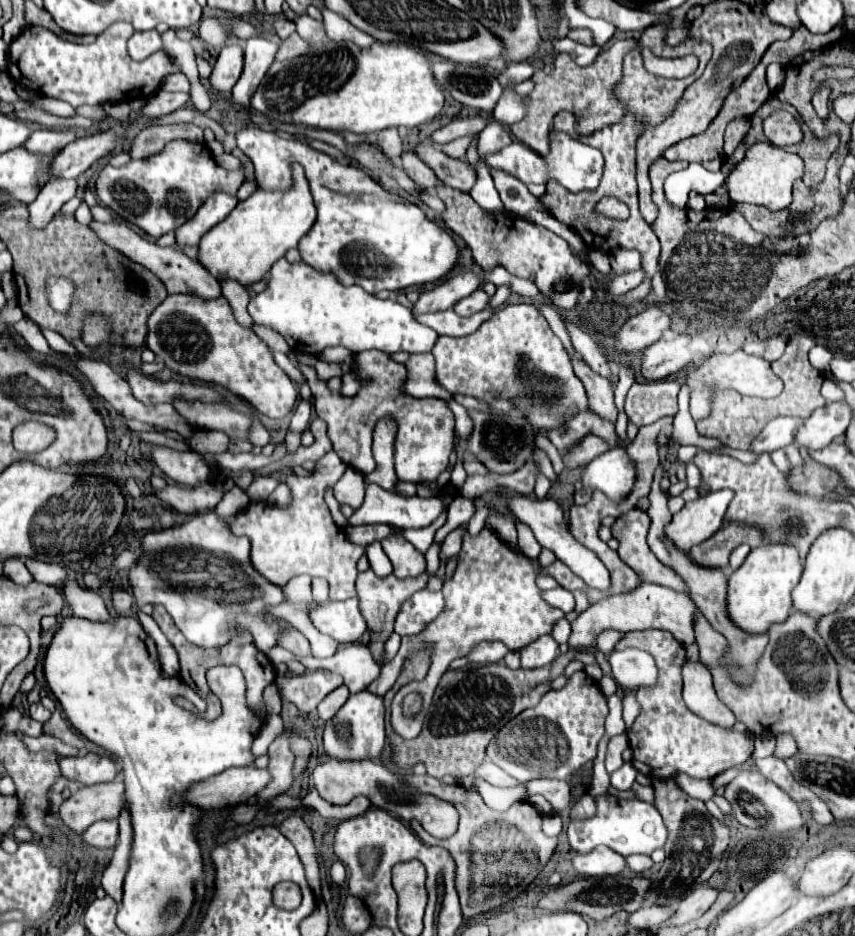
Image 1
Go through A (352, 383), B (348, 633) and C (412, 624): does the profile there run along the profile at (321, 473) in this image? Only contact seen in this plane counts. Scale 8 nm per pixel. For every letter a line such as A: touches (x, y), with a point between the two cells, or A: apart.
A: apart
B: touches (342, 599)
C: apart

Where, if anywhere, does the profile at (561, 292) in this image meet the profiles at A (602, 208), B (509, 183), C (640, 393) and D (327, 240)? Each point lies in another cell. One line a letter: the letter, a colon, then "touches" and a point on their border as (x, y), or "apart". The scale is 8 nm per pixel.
A: apart
B: touches (514, 213)
C: apart
D: touches (448, 230)

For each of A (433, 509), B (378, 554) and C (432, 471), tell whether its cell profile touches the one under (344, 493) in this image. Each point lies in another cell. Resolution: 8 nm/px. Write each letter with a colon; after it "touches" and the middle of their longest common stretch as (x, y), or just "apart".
A: touches (363, 498)
B: apart
C: touches (356, 469)

